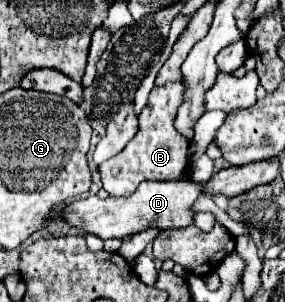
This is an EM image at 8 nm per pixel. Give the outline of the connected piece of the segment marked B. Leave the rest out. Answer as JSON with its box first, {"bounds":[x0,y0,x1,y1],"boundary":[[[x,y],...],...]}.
{"bounds":[99,83,189,197],"boundary":[[[171,83],[151,89],[149,101],[139,113],[139,131],[133,137],[133,141],[127,143],[127,147],[121,153],[99,165],[103,189],[109,195],[113,197],[131,195],[141,181],[149,181],[149,179],[173,181],[185,177],[189,141],[183,139],[183,135],[173,127],[177,109],[183,103],[183,89],[185,89],[183,83]]]}

